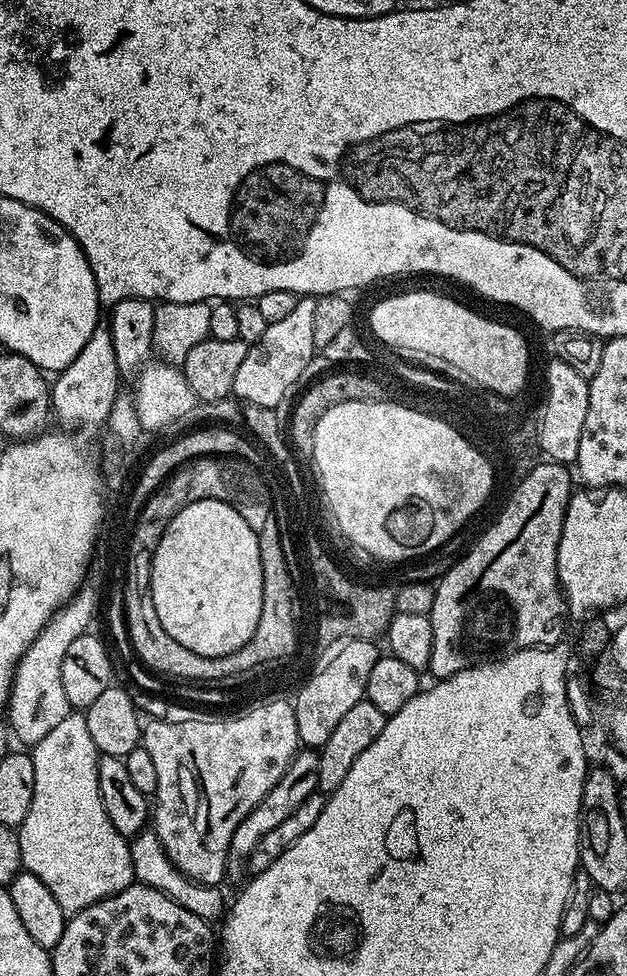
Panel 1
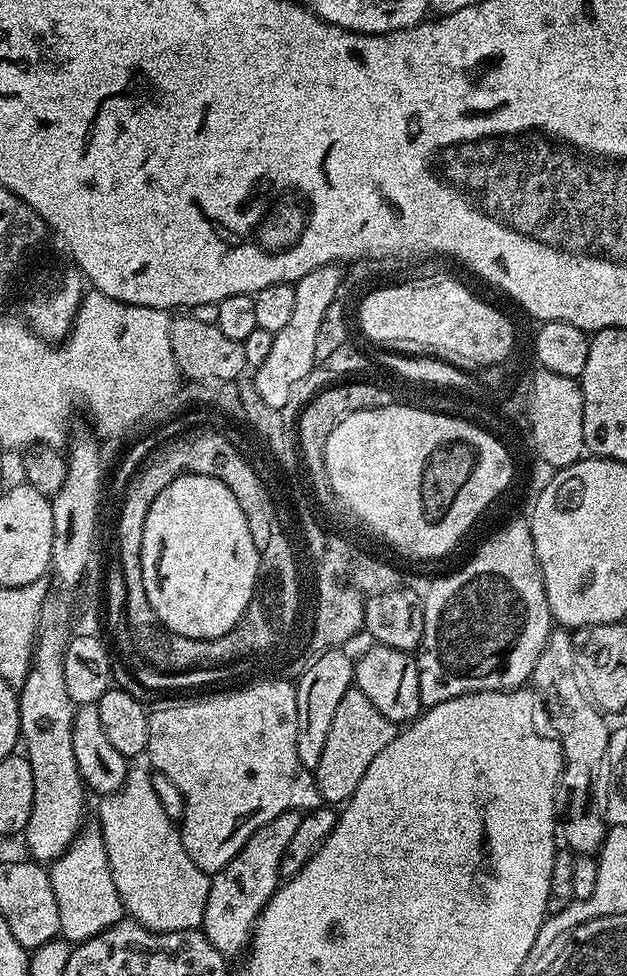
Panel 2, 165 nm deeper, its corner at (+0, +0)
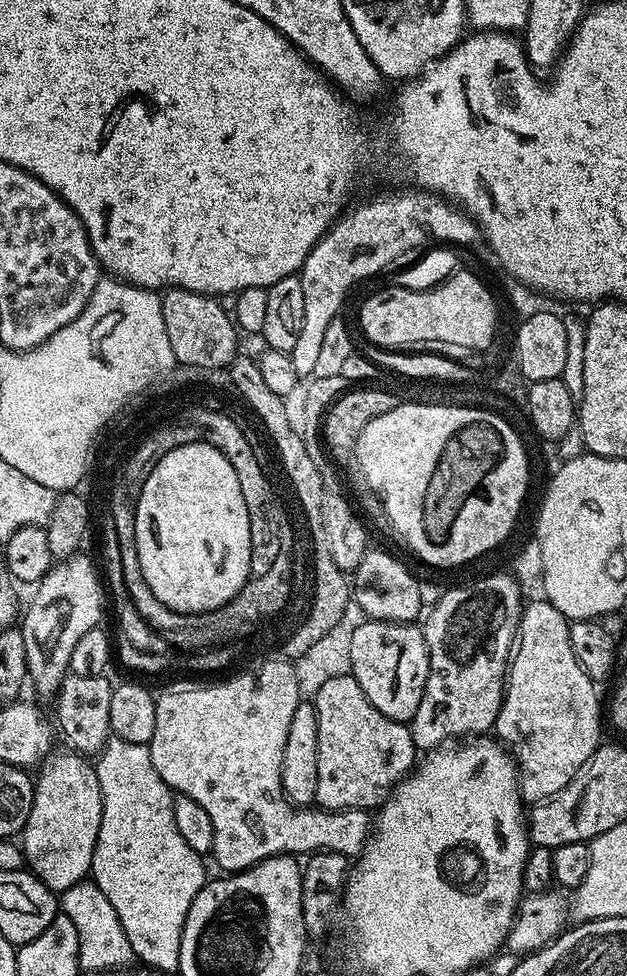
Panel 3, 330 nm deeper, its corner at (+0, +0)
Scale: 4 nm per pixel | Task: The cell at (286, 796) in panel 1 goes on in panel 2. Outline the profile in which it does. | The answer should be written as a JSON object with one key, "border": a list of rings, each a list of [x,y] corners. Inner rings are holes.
{"border":[[[298,812],[278,814],[278,818],[266,822],[266,826],[250,834],[246,846],[234,854],[234,858],[222,871],[211,877],[212,885],[206,898],[202,931],[204,937],[225,958],[232,958],[235,952],[243,953],[249,947],[250,935],[260,912],[282,883],[282,858],[286,854],[286,846],[290,846],[298,831],[300,818],[301,813]]]}

